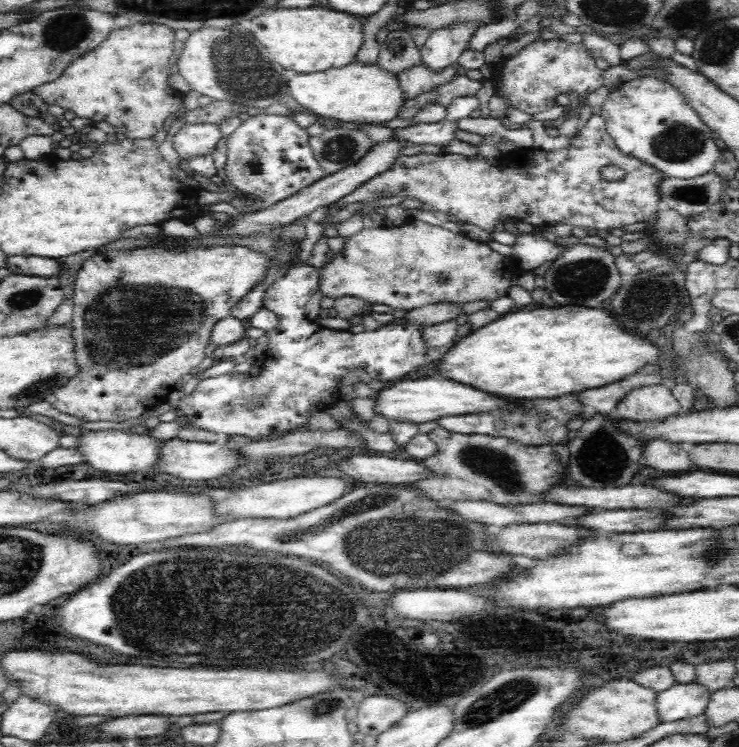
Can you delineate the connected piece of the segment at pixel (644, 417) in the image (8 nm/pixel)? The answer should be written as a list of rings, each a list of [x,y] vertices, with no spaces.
[[[665,385],[636,388],[620,400],[617,408],[618,414],[612,416],[638,424],[662,422],[678,416],[682,410],[670,387]]]

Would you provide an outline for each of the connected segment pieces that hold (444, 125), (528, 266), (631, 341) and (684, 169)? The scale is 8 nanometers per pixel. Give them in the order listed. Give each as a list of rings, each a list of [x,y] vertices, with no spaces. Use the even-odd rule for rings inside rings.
[[[464,98],[454,100],[448,106],[448,114],[444,120],[432,123],[416,123],[406,128],[396,128],[393,133],[398,137],[406,137],[408,142],[417,144],[435,144],[436,146],[448,146],[456,140],[458,120],[463,120],[468,114],[464,112],[464,106],[472,104],[472,108],[478,106],[478,98]]]
[[[535,232],[520,234],[513,247],[512,257],[520,272],[531,271],[548,261],[552,262],[562,252],[560,246]]]
[[[585,306],[538,307],[533,310],[512,309],[499,319],[471,330],[454,346],[443,349],[442,358],[431,363],[439,378],[453,380],[500,398],[554,398],[560,394],[600,388],[608,382],[634,374],[640,364],[658,364],[658,349],[648,341],[640,342],[616,328],[607,308]]]
[[[640,76],[621,84],[616,90],[609,92],[600,114],[605,121],[605,127],[622,153],[636,155],[670,178],[696,178],[713,170],[714,163],[721,157],[720,148],[714,141],[715,135],[696,117],[696,113],[684,103],[679,92],[676,92],[667,82],[656,77]]]

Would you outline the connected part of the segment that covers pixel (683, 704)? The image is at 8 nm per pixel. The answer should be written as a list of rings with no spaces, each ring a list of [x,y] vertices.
[[[700,681],[688,684],[674,683],[668,690],[659,692],[656,705],[662,721],[690,718],[706,712],[713,692]]]

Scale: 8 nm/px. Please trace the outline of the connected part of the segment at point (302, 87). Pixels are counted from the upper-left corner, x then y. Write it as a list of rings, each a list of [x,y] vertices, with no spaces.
[[[354,62],[310,74],[290,74],[288,91],[304,109],[334,120],[337,124],[384,124],[398,119],[409,96],[400,85],[400,77],[377,64]]]

